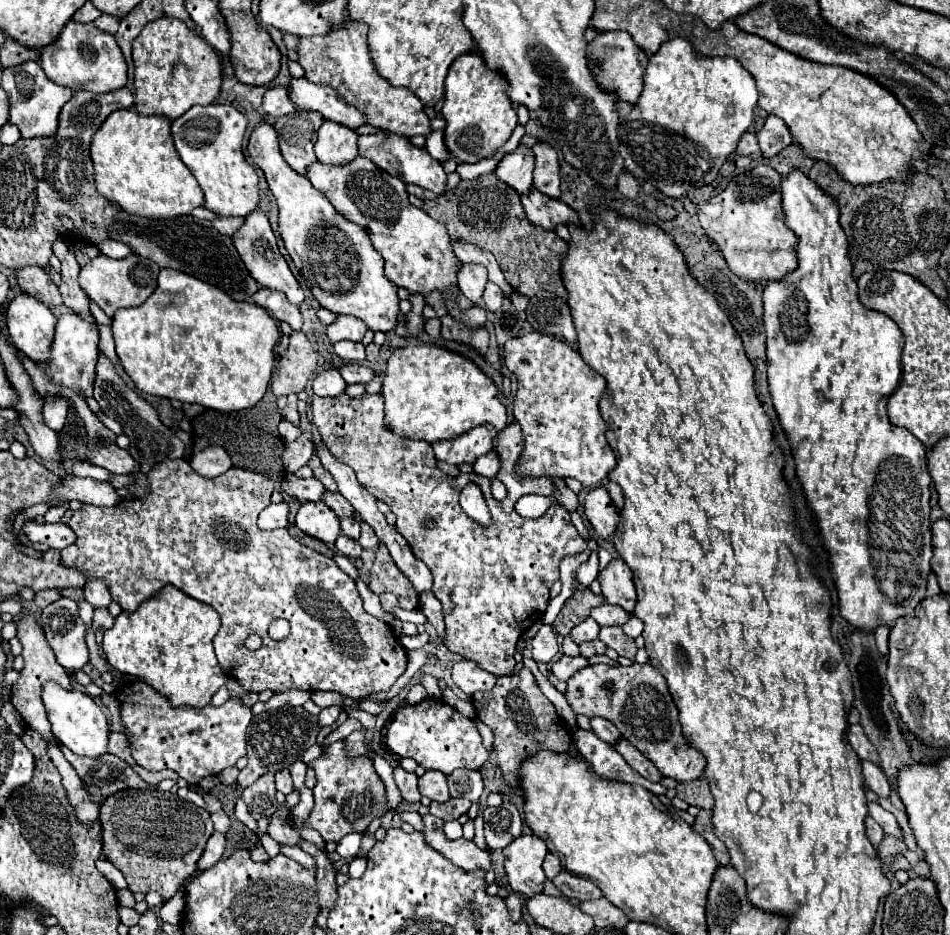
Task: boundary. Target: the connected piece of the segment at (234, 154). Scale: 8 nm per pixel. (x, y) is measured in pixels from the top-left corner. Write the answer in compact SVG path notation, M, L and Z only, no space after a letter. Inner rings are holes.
M196 105L172 121L176 151L198 181L204 193L204 207L218 217L246 217L258 207L258 175L242 153L246 125L246 117L232 105Z

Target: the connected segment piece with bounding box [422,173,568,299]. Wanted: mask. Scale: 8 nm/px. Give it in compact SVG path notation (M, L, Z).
M496 173L480 175L474 181L460 181L454 191L446 191L432 201L424 201L422 211L444 223L452 241L474 243L476 247L490 251L510 287L518 289L520 295L534 297L540 291L550 291L556 297L566 299L566 289L560 277L560 259L566 253L566 241L556 237L552 231L530 225L522 209L520 195L510 189L510 185L502 183Z

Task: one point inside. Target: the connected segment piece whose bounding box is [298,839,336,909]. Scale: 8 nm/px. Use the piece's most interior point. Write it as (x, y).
(325, 877)

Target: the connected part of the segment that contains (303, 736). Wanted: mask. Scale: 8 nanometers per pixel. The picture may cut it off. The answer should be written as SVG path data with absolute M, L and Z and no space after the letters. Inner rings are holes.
M282 707L274 711L266 711L262 715L254 715L246 733L248 745L248 765L238 775L238 785L242 789L250 787L258 777L268 771L278 771L282 767L290 767L294 761L300 761L304 751L316 743L318 721L304 707Z

